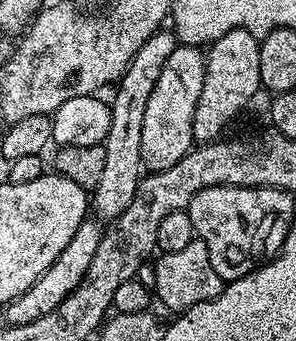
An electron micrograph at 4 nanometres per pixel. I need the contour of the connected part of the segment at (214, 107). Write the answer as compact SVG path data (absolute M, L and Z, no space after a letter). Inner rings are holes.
M231 30L218 41L208 46L205 53L205 74L203 91L199 94L199 103L195 107L193 139L197 143L216 141L221 133L245 108L256 93L262 92L259 75L260 40L250 31Z

